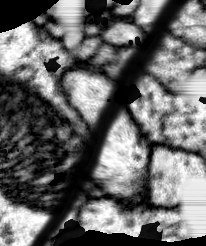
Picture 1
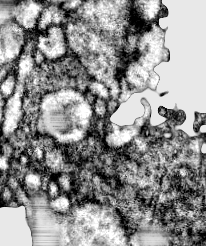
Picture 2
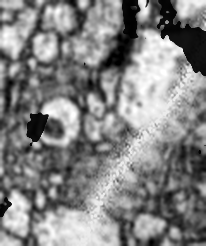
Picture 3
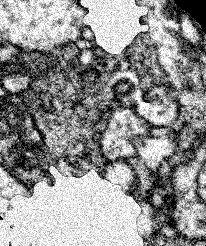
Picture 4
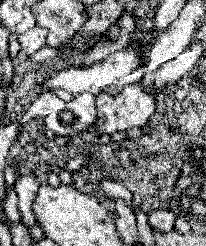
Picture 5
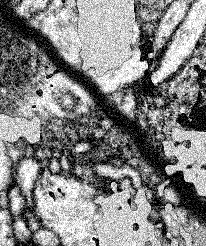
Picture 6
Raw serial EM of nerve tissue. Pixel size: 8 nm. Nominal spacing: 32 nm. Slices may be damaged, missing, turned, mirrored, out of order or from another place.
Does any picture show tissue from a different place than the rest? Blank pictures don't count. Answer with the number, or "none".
1

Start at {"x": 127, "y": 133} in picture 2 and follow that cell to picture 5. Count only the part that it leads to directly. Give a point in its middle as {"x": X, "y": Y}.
{"x": 158, "y": 51}

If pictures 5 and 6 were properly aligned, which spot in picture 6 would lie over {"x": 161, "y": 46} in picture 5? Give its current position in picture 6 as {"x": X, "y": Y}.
{"x": 169, "y": 48}

